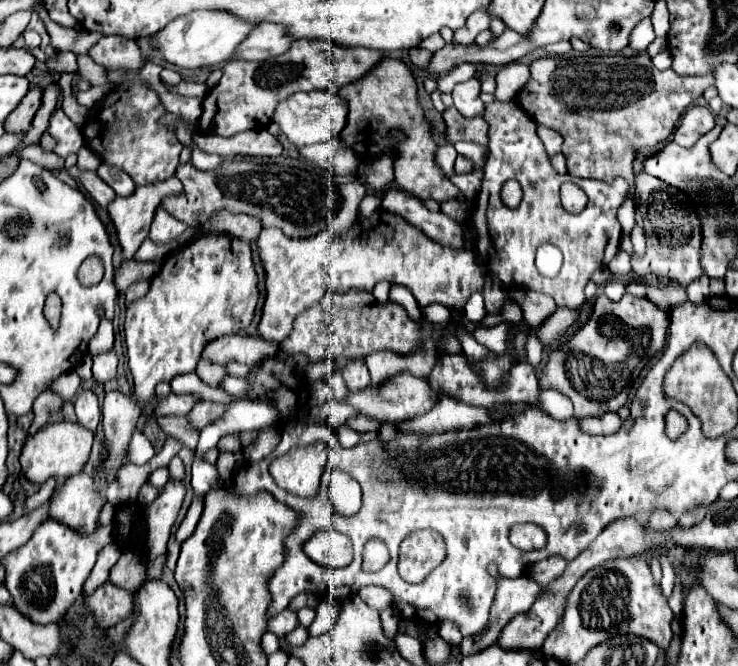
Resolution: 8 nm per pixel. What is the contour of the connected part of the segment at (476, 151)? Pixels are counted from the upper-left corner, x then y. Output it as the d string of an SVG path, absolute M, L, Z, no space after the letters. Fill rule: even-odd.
M455 142L455 150L465 156L471 158L475 168L483 168L485 166L485 158L487 158L487 150L485 146L477 144L477 142Z

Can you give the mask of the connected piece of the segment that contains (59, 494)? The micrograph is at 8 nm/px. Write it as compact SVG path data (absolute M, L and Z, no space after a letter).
M96 439L93 442L93 446L90 452L90 457L81 474L77 476L71 476L71 478L65 478L61 480L51 498L49 498L49 516L51 518L61 518L61 522L69 522L69 526L73 526L75 530L89 530L95 532L97 530L97 516L99 516L99 510L103 508L101 502L105 502L105 496L103 494L97 494L97 490L93 490L93 476L95 474L95 466L99 463L99 456L103 449L104 439Z

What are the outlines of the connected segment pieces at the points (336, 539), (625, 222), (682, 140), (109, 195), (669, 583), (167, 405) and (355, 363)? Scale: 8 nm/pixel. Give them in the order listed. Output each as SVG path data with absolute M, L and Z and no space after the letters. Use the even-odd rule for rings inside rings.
M333 528L315 532L303 543L303 552L315 564L327 568L343 568L353 558L351 538Z
M627 198L625 204L621 206L619 214L617 214L621 226L623 226L623 232L631 232L633 226L635 226L635 198Z
M693 106L681 118L681 122L673 134L673 140L679 146L693 146L697 142L697 138L701 138L701 134L709 132L713 126L715 126L715 120L713 120L711 112L703 106Z
M77 166L69 168L67 172L73 174L73 176L83 184L83 188L89 192L89 196L91 196L99 206L107 208L107 204L113 202L113 198L115 198L113 188L109 188L97 174L85 174L85 172L79 172Z
M665 552L659 554L659 562L661 562L661 570L663 570L663 578L661 578L661 590L665 596L671 596L671 590L673 590L673 580L675 580L675 572L673 572L673 566L667 558Z
M169 394L167 398L159 398L155 408L153 408L153 414L175 414L175 416L181 416L185 414L185 410L189 410L189 406L193 406L193 402L199 400L199 398L193 398L191 394L185 394L185 396L177 396L177 394Z
M347 360L347 364L341 368L341 374L343 374L343 380L345 384L349 386L351 392L359 392L359 390L365 390L369 388L371 384L371 378L369 378L369 370L363 362L359 360Z

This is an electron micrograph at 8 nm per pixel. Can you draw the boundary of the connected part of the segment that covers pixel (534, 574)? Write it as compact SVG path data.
M557 554L555 556L549 556L549 558L533 564L531 570L529 570L529 576L533 580L537 580L541 586L547 586L551 582L551 578L557 578L565 570L565 562L563 560L565 558L563 556L557 556Z

